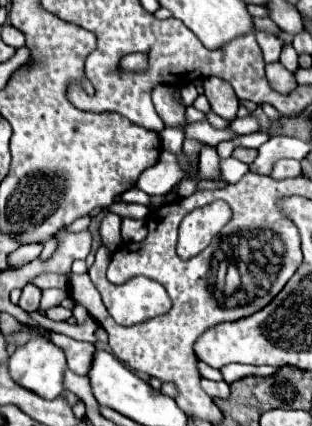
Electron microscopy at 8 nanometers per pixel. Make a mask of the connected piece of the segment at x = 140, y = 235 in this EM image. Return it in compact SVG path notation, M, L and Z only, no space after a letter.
M123 217L121 219L121 237L125 241L143 241L147 237L147 227L143 219L131 219Z

